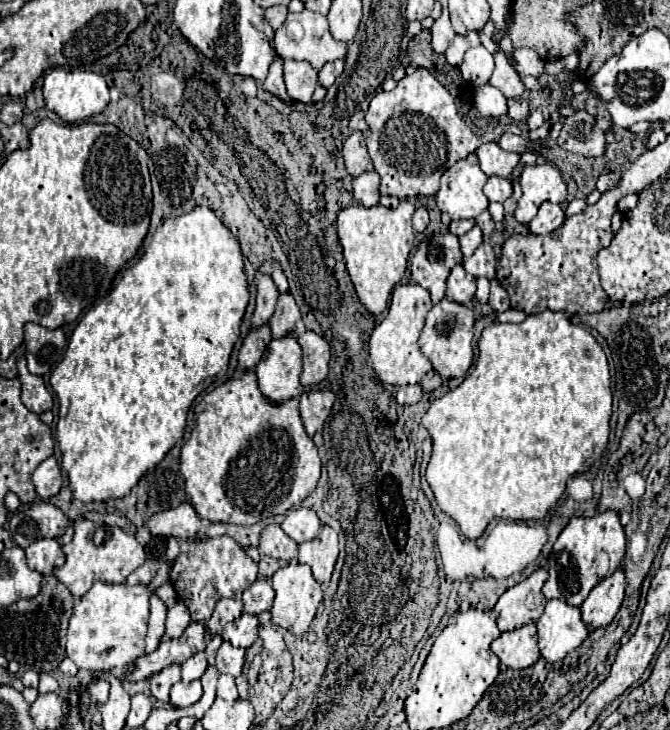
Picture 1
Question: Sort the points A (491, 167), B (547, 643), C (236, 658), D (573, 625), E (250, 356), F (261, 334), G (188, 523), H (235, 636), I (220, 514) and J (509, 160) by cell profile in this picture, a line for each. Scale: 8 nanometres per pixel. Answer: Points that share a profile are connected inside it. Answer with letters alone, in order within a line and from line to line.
A J
B D
C
E F
G
H
I

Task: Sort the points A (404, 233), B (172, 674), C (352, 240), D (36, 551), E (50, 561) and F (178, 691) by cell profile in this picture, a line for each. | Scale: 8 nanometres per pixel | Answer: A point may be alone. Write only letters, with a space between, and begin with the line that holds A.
A C
B
D E
F

